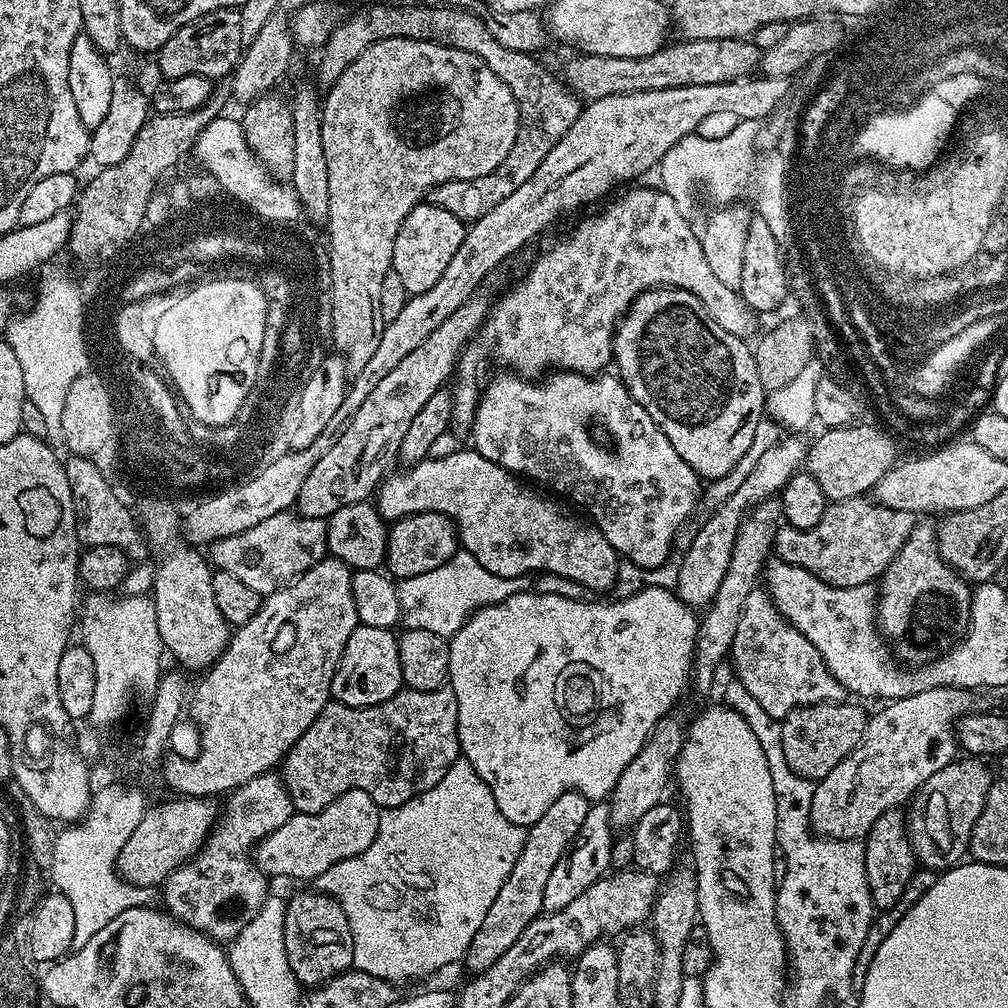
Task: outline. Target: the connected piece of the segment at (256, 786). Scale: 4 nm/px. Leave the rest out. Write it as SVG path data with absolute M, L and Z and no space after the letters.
M276 770L258 774L258 778L250 778L250 782L227 793L224 802L222 815L208 839L204 841L203 848L180 868L175 868L162 885L165 904L163 907L168 915L175 916L187 927L195 928L197 932L203 932L217 942L235 940L237 934L258 914L270 889L269 881L254 863L254 849L294 815L292 799L284 785L284 777Z

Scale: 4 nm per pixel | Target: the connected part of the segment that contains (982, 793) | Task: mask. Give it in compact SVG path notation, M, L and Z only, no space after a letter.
M980 758L953 760L931 776L911 801L908 835L912 837L917 861L925 869L947 870L965 859L978 814L982 814L982 806L986 806L988 792L994 783L994 777L984 764L987 763Z

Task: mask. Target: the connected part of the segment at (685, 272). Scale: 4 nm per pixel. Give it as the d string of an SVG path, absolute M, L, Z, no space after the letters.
M659 187L654 188L636 188L633 192L625 194L621 200L616 200L601 216L592 216L589 220L584 220L565 240L560 240L557 244L552 244L532 265L528 268L528 273L501 298L500 301L491 305L488 316L484 319L484 325L480 331L476 333L474 339L469 343L468 347L462 353L463 363L472 364L476 360L476 356L496 356L496 360L501 364L500 368L511 370L525 378L536 378L541 374L547 373L549 370L567 370L570 372L580 372L583 376L594 376L605 371L607 364L613 363L612 340L616 336L616 326L620 323L622 317L628 313L628 308L637 300L643 292L649 292L652 288L681 288L690 294L694 294L702 302L702 306L706 306L706 310L710 310L710 318L714 318L714 322L718 322L718 326L722 326L730 334L741 338L751 337L751 332L756 328L756 320L753 309L749 308L747 300L745 300L739 291L730 286L726 286L726 282L721 282L714 270L710 270L710 265L706 262L706 254L702 254L702 246L697 229L692 229L690 221L684 217L685 209L682 205L670 196L670 194L661 191Z

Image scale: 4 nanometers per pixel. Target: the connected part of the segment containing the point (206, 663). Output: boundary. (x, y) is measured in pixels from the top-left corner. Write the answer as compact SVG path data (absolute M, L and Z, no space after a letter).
M192 546L176 548L164 561L155 565L155 576L151 590L152 605L158 614L158 634L162 634L167 655L173 656L183 669L200 668L207 670L216 663L217 658L224 652L230 639L230 625L222 618L222 610L214 602L212 586L213 569L209 561L199 556L197 549Z

